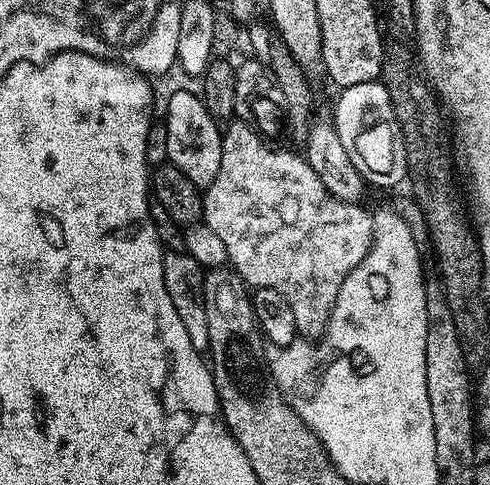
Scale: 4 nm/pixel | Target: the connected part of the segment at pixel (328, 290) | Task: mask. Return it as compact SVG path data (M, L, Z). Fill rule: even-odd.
M240 120L230 121L224 127L219 172L215 172L215 180L204 187L201 200L203 221L219 236L226 249L228 265L237 271L246 287L274 290L283 296L283 300L291 304L298 335L312 340L324 334L339 288L343 288L347 276L373 246L373 214L363 207L331 196L331 192L323 188L323 180L315 176L300 153L276 150L252 126Z

